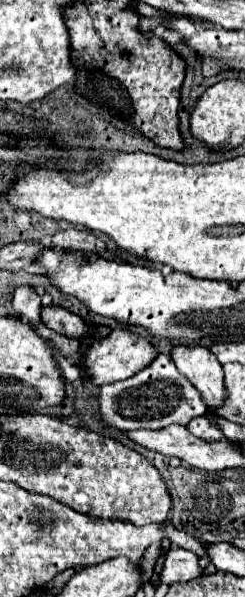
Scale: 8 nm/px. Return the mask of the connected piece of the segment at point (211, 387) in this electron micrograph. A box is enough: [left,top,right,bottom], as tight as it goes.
[171,345,227,411]

